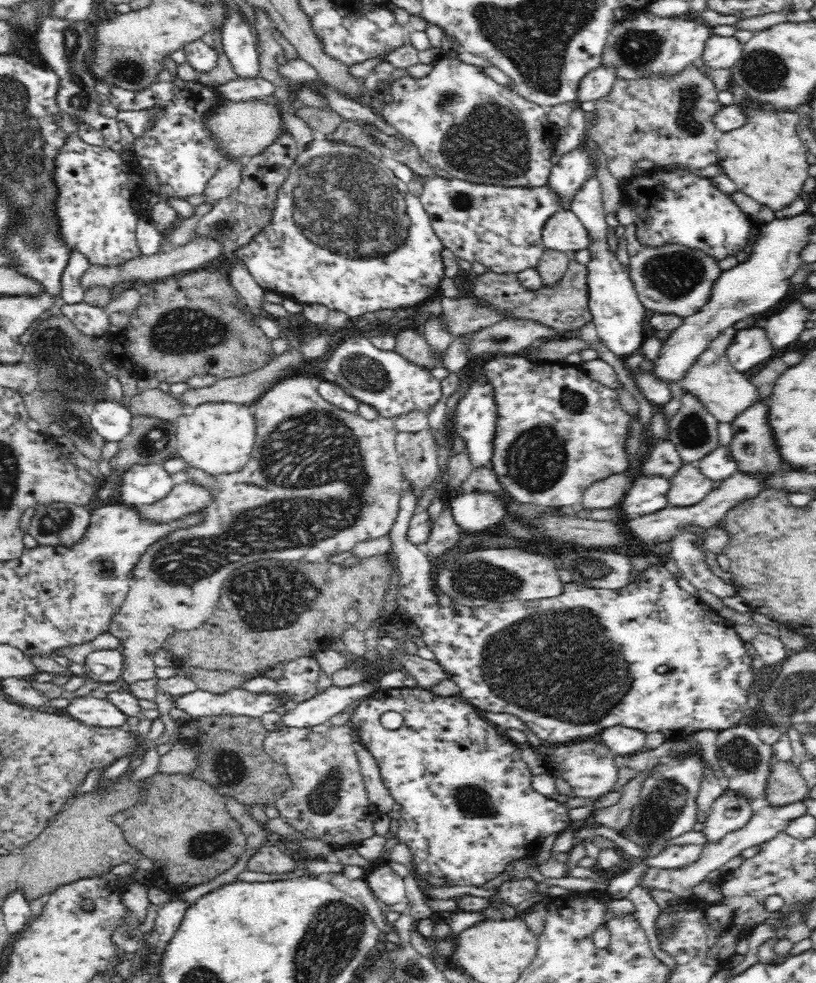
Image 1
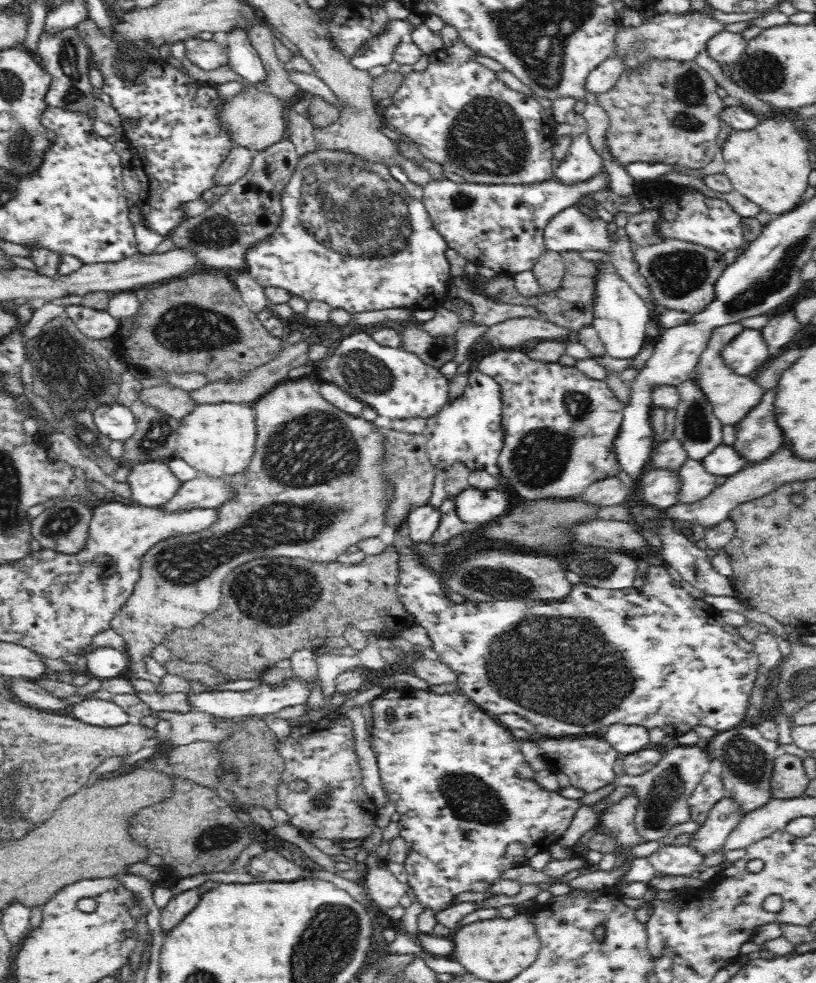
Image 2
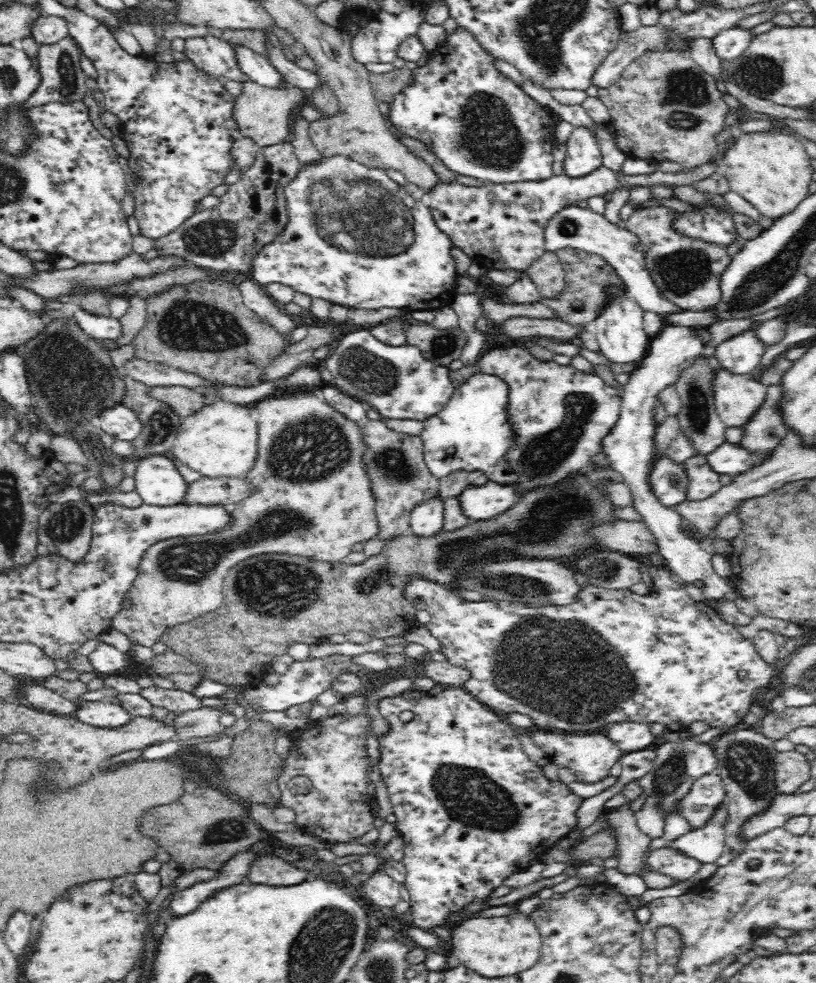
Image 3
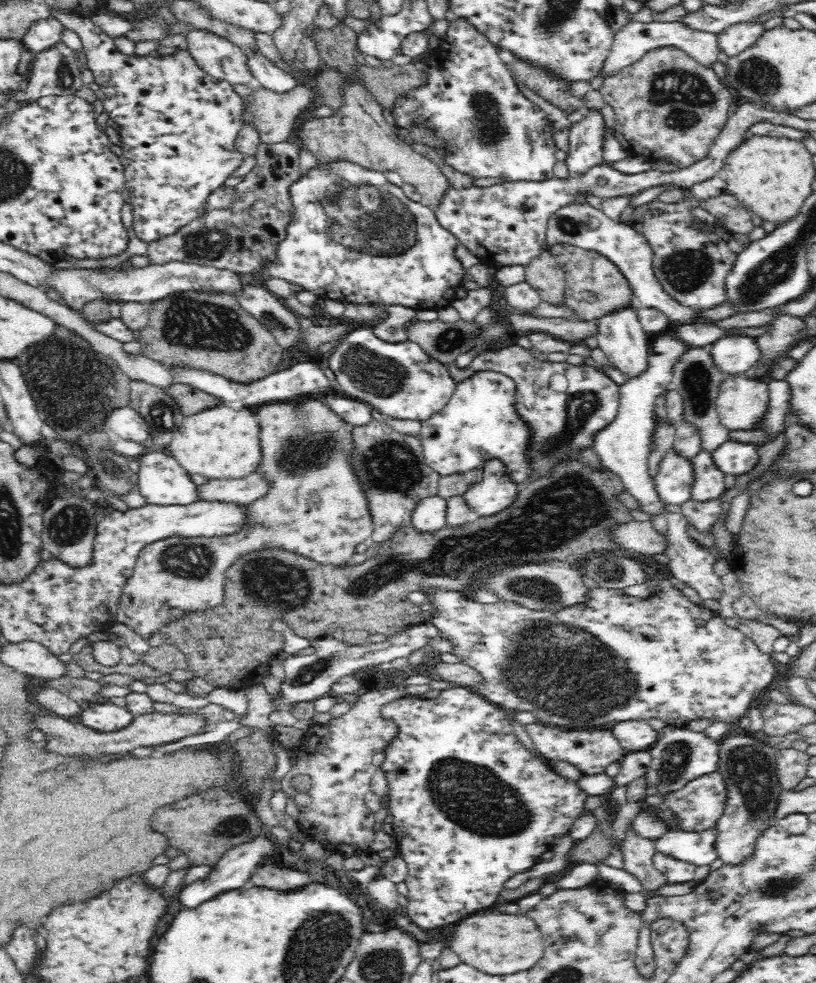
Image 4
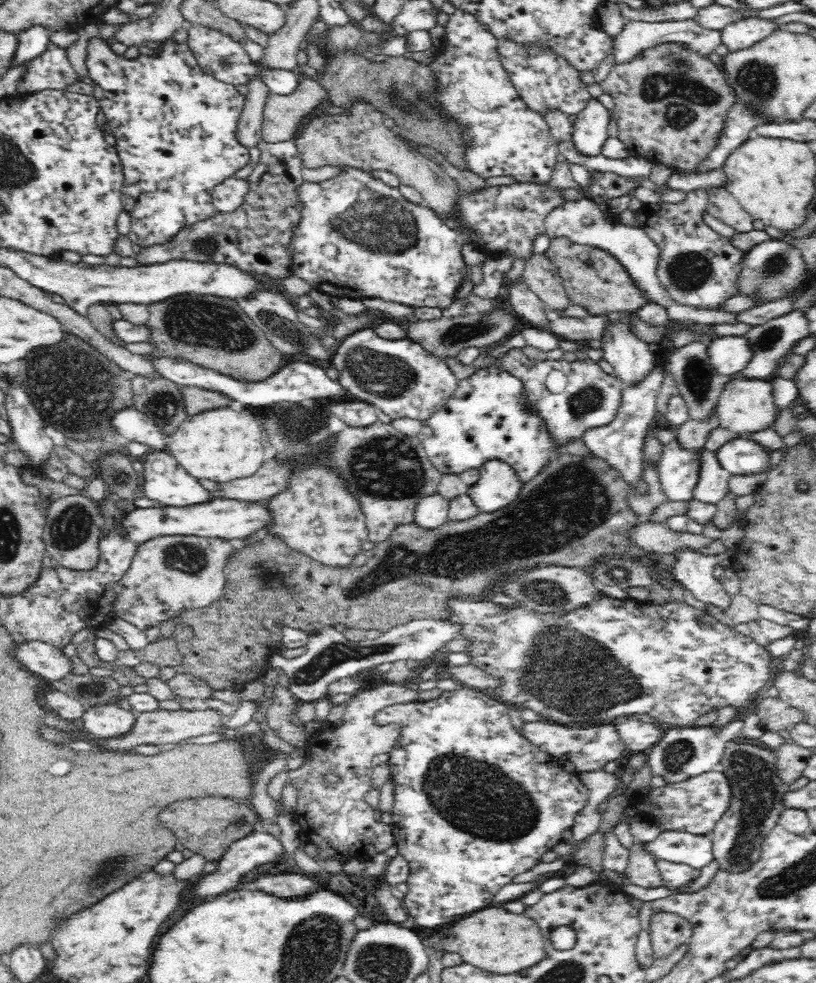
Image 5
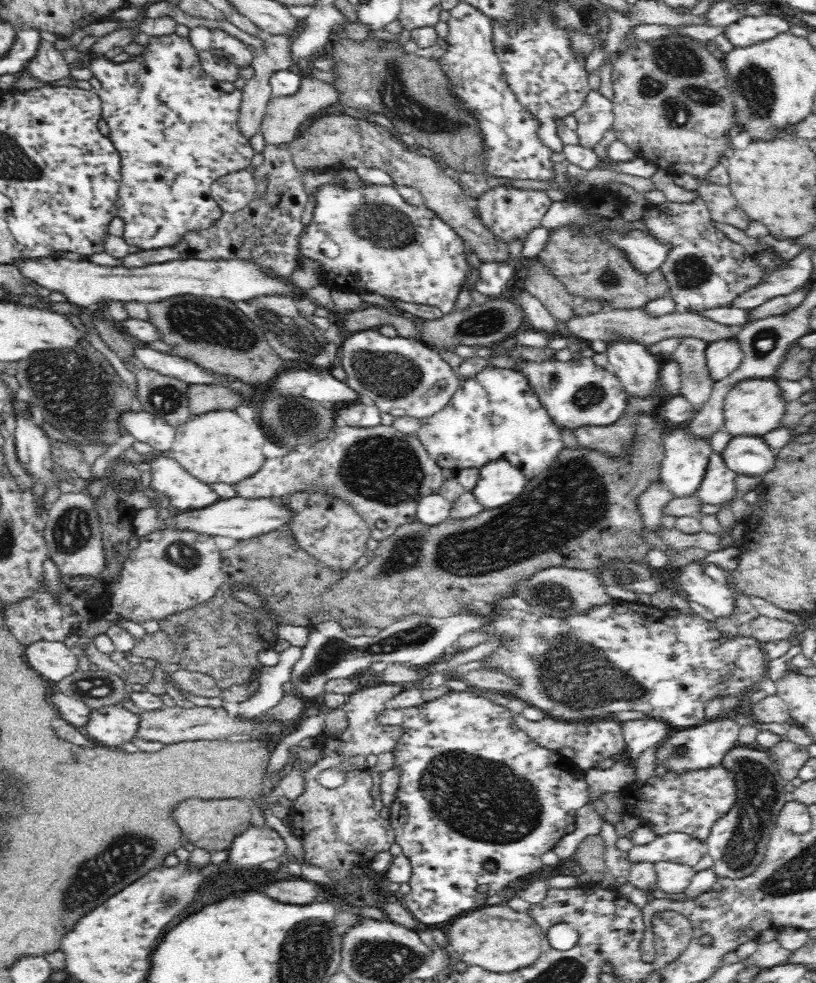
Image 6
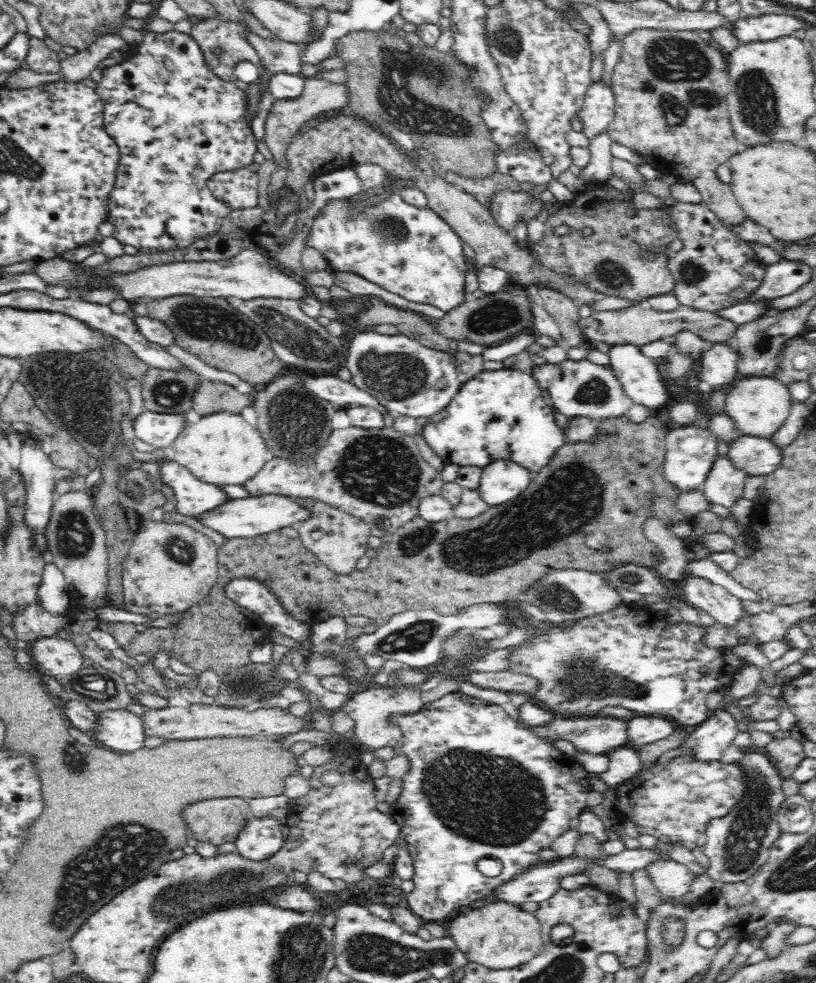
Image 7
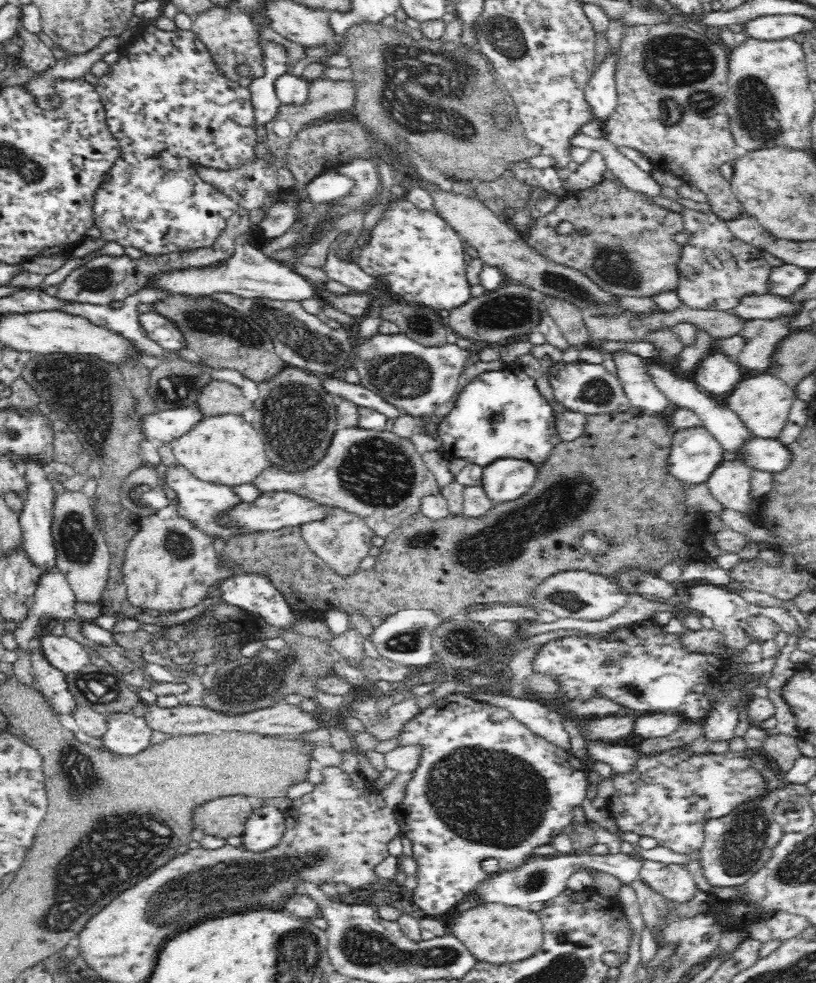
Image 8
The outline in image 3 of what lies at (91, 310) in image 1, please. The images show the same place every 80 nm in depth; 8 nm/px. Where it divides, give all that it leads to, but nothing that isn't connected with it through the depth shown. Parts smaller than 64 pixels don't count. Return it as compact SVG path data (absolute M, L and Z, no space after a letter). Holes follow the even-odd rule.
M77 309L73 314L76 324L84 329L94 339L110 339L120 341L122 338L122 323L112 316L94 316L83 309Z

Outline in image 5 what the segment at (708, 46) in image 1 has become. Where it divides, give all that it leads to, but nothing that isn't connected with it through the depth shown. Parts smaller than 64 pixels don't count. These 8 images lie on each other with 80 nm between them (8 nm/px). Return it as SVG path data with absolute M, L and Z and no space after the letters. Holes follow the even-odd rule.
M744 17L721 30L721 40L730 52L745 50L779 31L784 25L775 18Z

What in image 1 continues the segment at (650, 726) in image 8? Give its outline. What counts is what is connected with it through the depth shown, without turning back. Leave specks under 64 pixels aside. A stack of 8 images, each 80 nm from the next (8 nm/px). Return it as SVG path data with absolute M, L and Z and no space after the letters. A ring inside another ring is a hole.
M614 725L602 730L598 739L608 745L617 755L627 757L645 750L646 734L640 729Z

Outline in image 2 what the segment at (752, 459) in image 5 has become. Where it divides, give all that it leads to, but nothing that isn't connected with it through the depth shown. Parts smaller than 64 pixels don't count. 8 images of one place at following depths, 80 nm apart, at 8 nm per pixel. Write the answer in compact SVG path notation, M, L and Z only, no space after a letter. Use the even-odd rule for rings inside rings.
M722 444L702 459L710 474L721 477L730 477L750 466L749 461L738 453L732 445Z

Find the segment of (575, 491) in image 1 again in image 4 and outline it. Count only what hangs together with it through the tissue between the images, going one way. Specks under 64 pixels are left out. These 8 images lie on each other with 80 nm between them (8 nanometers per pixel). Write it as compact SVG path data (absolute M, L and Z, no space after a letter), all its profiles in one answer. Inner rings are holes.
M516 344L479 353L469 365L475 372L503 372L516 381L517 410L535 430L532 450L528 452L533 458L532 479L548 474L556 464L573 458L580 450L591 448L592 436L616 419L621 385L586 363L574 366L567 361L540 361L528 349ZM555 373L562 373L567 378L567 388L562 393L550 388L550 379Z

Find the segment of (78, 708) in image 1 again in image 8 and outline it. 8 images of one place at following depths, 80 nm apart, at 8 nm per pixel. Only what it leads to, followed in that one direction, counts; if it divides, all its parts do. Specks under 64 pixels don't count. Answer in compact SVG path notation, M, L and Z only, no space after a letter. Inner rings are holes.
M132 714L107 716L108 730L102 736L103 747L116 755L136 756L150 747L152 728L143 717Z

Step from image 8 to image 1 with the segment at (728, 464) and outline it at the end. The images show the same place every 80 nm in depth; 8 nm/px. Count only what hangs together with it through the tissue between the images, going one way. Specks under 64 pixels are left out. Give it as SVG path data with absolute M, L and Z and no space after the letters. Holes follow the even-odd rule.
M695 463L683 464L671 478L672 488L668 494L670 506L687 507L700 502L710 494L712 480L701 472Z

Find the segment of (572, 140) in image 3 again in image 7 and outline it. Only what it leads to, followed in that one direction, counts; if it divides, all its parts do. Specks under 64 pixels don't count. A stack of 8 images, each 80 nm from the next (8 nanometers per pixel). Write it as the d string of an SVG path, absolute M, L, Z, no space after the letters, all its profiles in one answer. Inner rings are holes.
M604 80L591 82L585 92L584 108L580 110L582 133L586 138L605 132L610 121L615 118L616 101L613 89Z

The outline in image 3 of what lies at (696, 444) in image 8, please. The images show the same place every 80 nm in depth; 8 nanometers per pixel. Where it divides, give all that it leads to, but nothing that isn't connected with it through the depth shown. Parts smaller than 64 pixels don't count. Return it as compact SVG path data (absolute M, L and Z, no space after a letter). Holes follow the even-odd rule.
M662 456L654 461L650 485L664 506L674 508L687 499L690 480L684 463Z

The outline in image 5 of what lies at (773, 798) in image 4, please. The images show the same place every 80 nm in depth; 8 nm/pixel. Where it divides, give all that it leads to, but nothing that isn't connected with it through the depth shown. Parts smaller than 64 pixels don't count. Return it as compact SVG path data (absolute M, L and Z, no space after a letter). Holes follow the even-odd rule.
M742 740L727 744L719 769L730 781L732 802L710 834L711 851L718 860L720 871L741 874L750 871L752 865L758 862L764 838L772 832L780 813L785 809L784 794L789 790L789 784L779 777L772 750Z

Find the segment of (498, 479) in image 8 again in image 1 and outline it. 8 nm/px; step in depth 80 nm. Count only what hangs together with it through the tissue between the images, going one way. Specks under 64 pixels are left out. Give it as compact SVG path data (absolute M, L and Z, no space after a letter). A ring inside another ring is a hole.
M464 489L450 499L449 504L456 523L466 534L493 530L508 517L503 496L488 491Z

